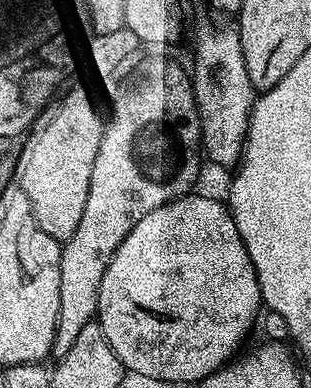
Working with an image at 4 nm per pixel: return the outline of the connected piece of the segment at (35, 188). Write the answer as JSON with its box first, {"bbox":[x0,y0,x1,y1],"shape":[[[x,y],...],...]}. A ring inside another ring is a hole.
{"bbox":[17,88,103,240],"shape":[[[81,88],[73,89],[72,101],[60,93],[34,119],[32,144],[26,150],[26,157],[20,158],[17,178],[25,182],[21,189],[31,205],[32,216],[49,236],[66,240],[77,232],[89,196],[90,177],[103,128],[90,96]]]}

